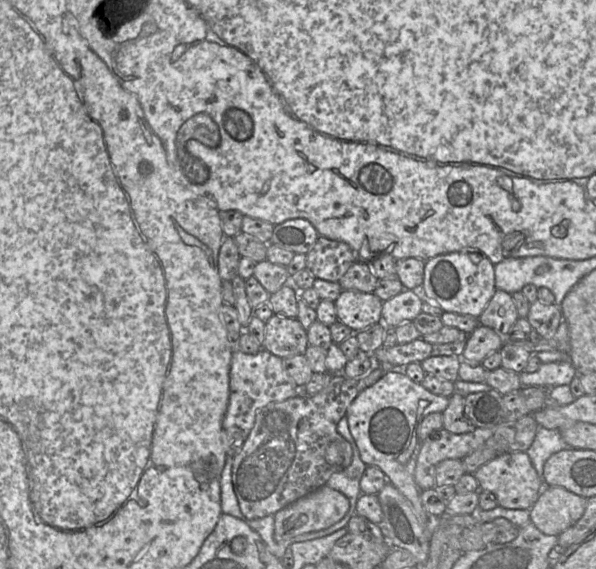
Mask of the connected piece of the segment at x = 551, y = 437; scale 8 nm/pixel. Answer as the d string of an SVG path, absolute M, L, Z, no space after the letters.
M539 426L533 443L527 449L526 453L537 471L538 476L543 482L543 467L547 459L561 450L571 450L562 438L560 431L556 429L546 429Z

